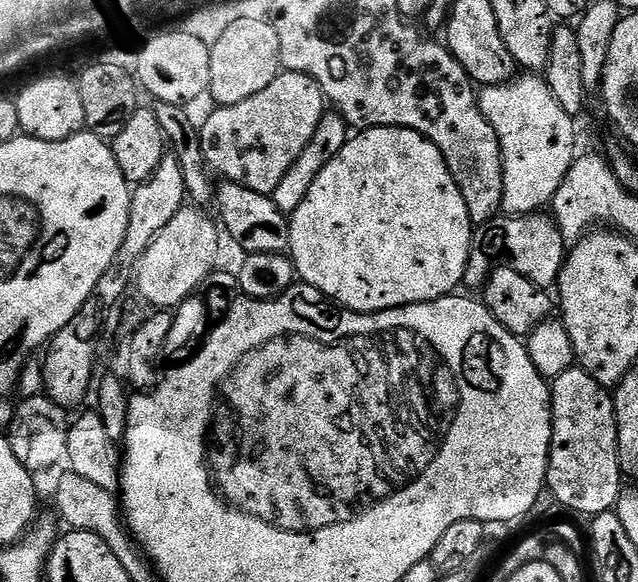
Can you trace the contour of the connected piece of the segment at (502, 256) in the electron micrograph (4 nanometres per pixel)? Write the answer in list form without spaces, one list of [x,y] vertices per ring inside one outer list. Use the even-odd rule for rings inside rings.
[[[502,215],[496,220],[480,225],[473,234],[464,287],[480,289],[494,268],[510,268],[523,274],[523,278],[535,282],[535,286],[552,289],[559,278],[561,267],[565,264],[567,245],[557,221],[552,215],[543,215]]]

